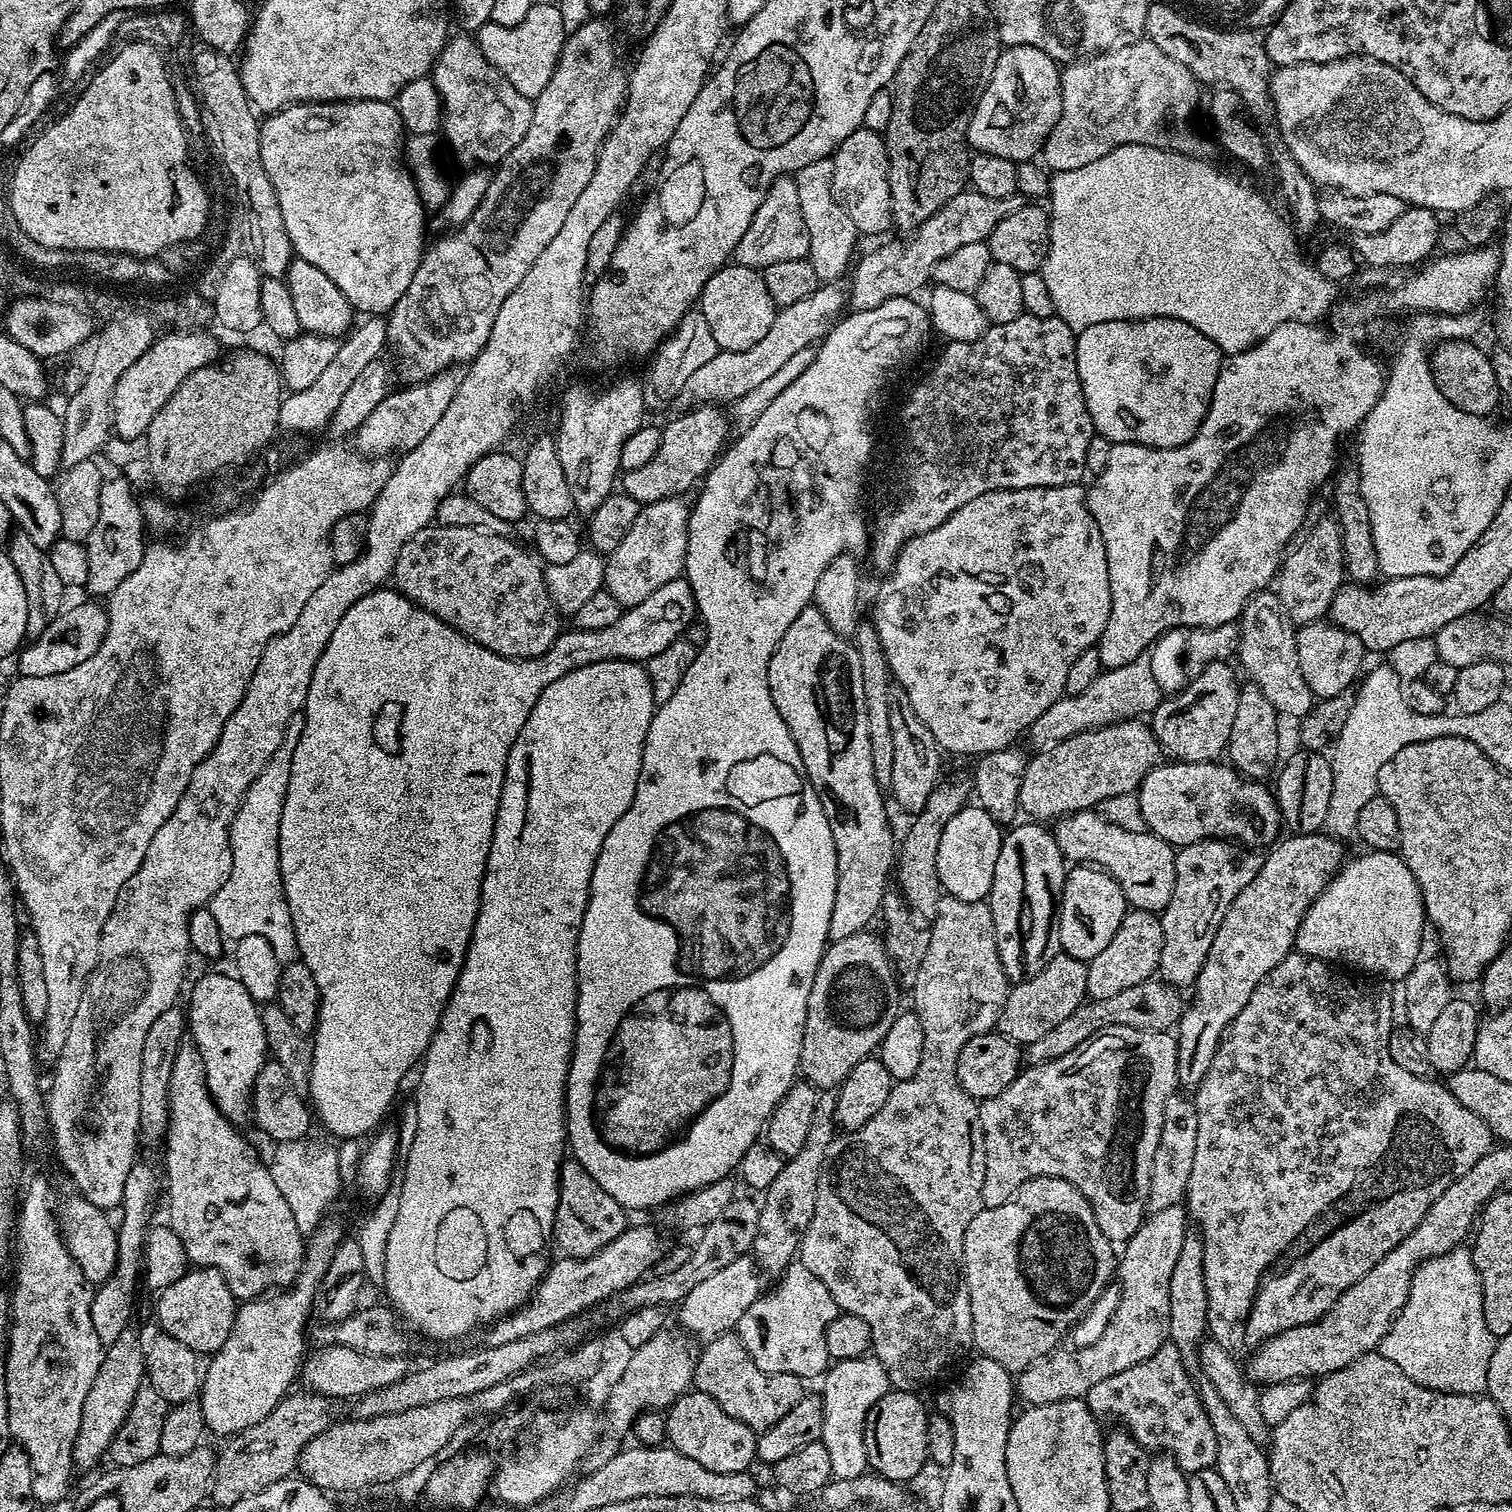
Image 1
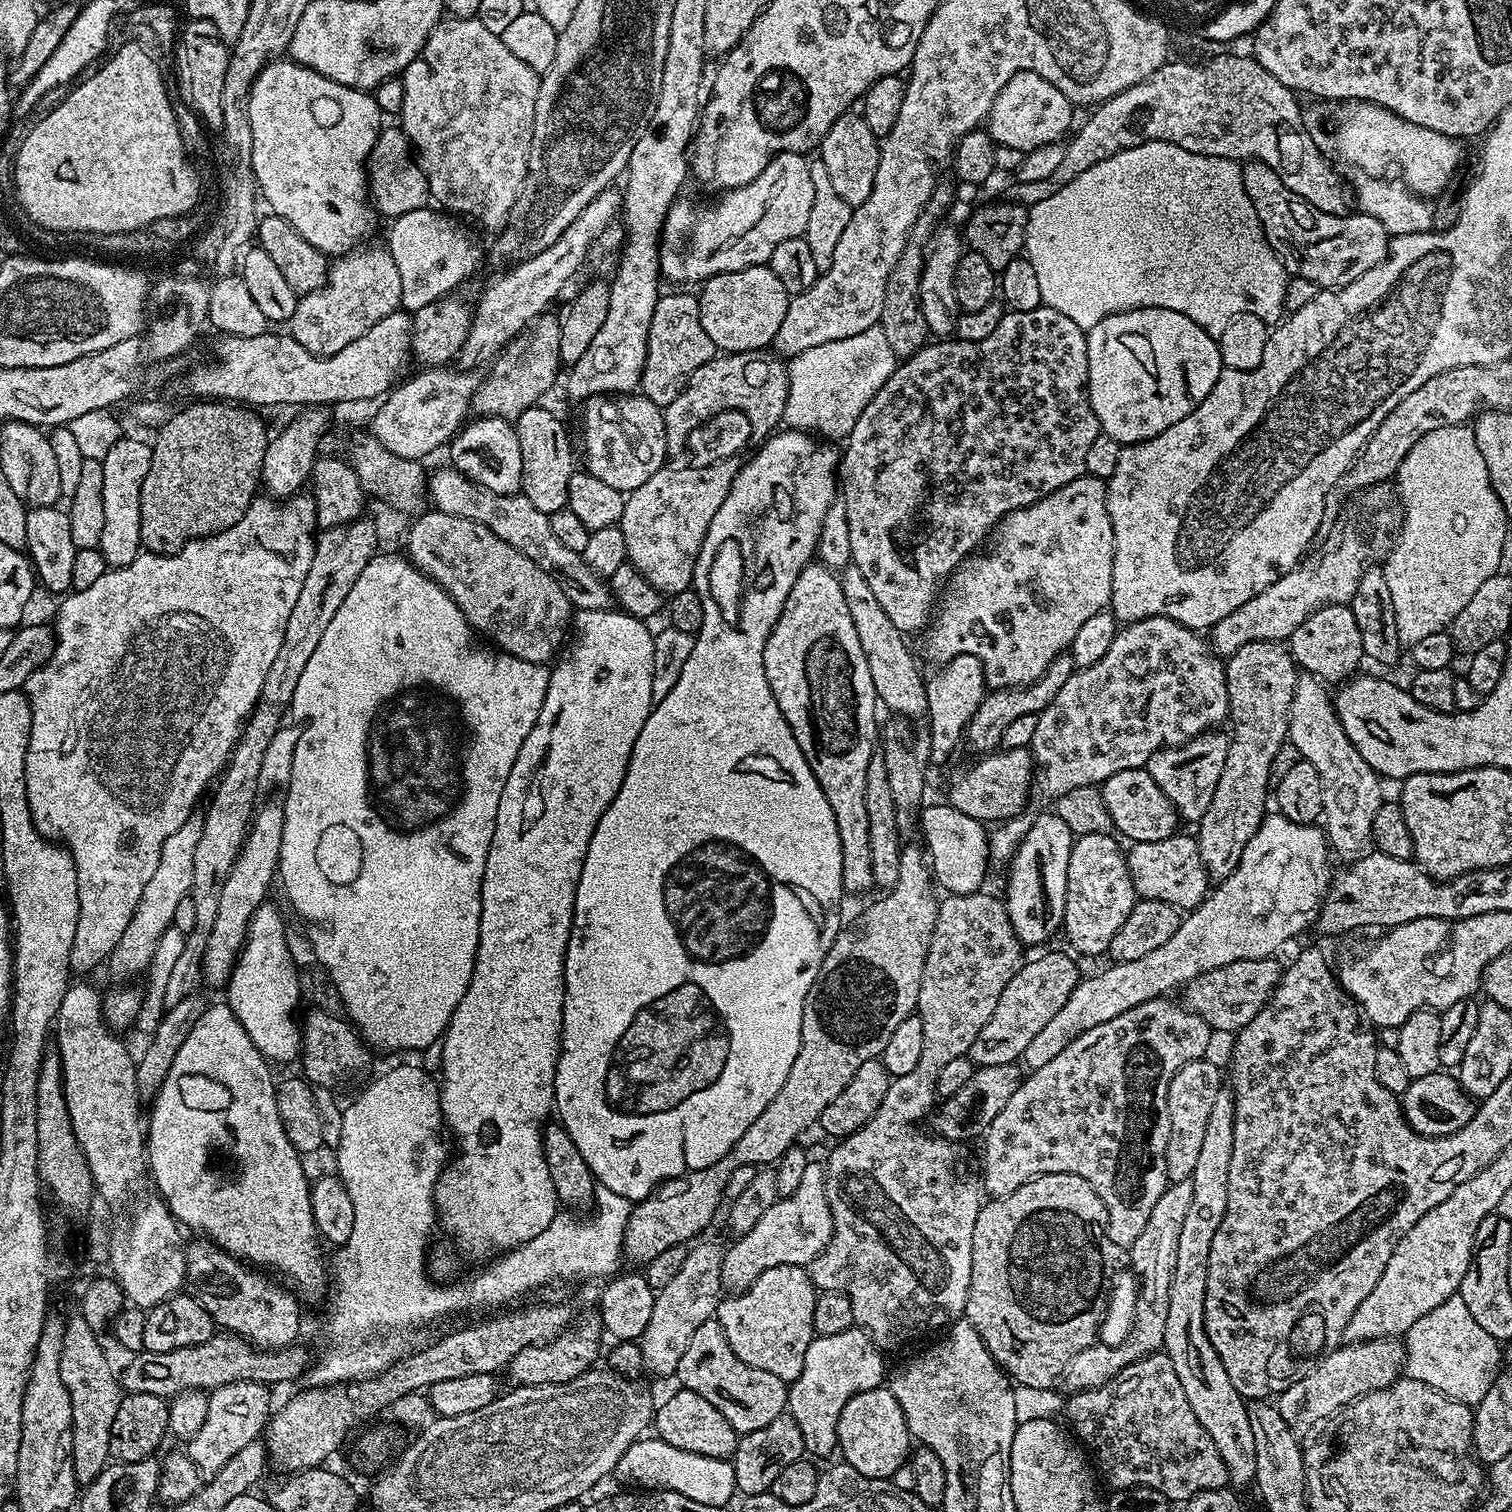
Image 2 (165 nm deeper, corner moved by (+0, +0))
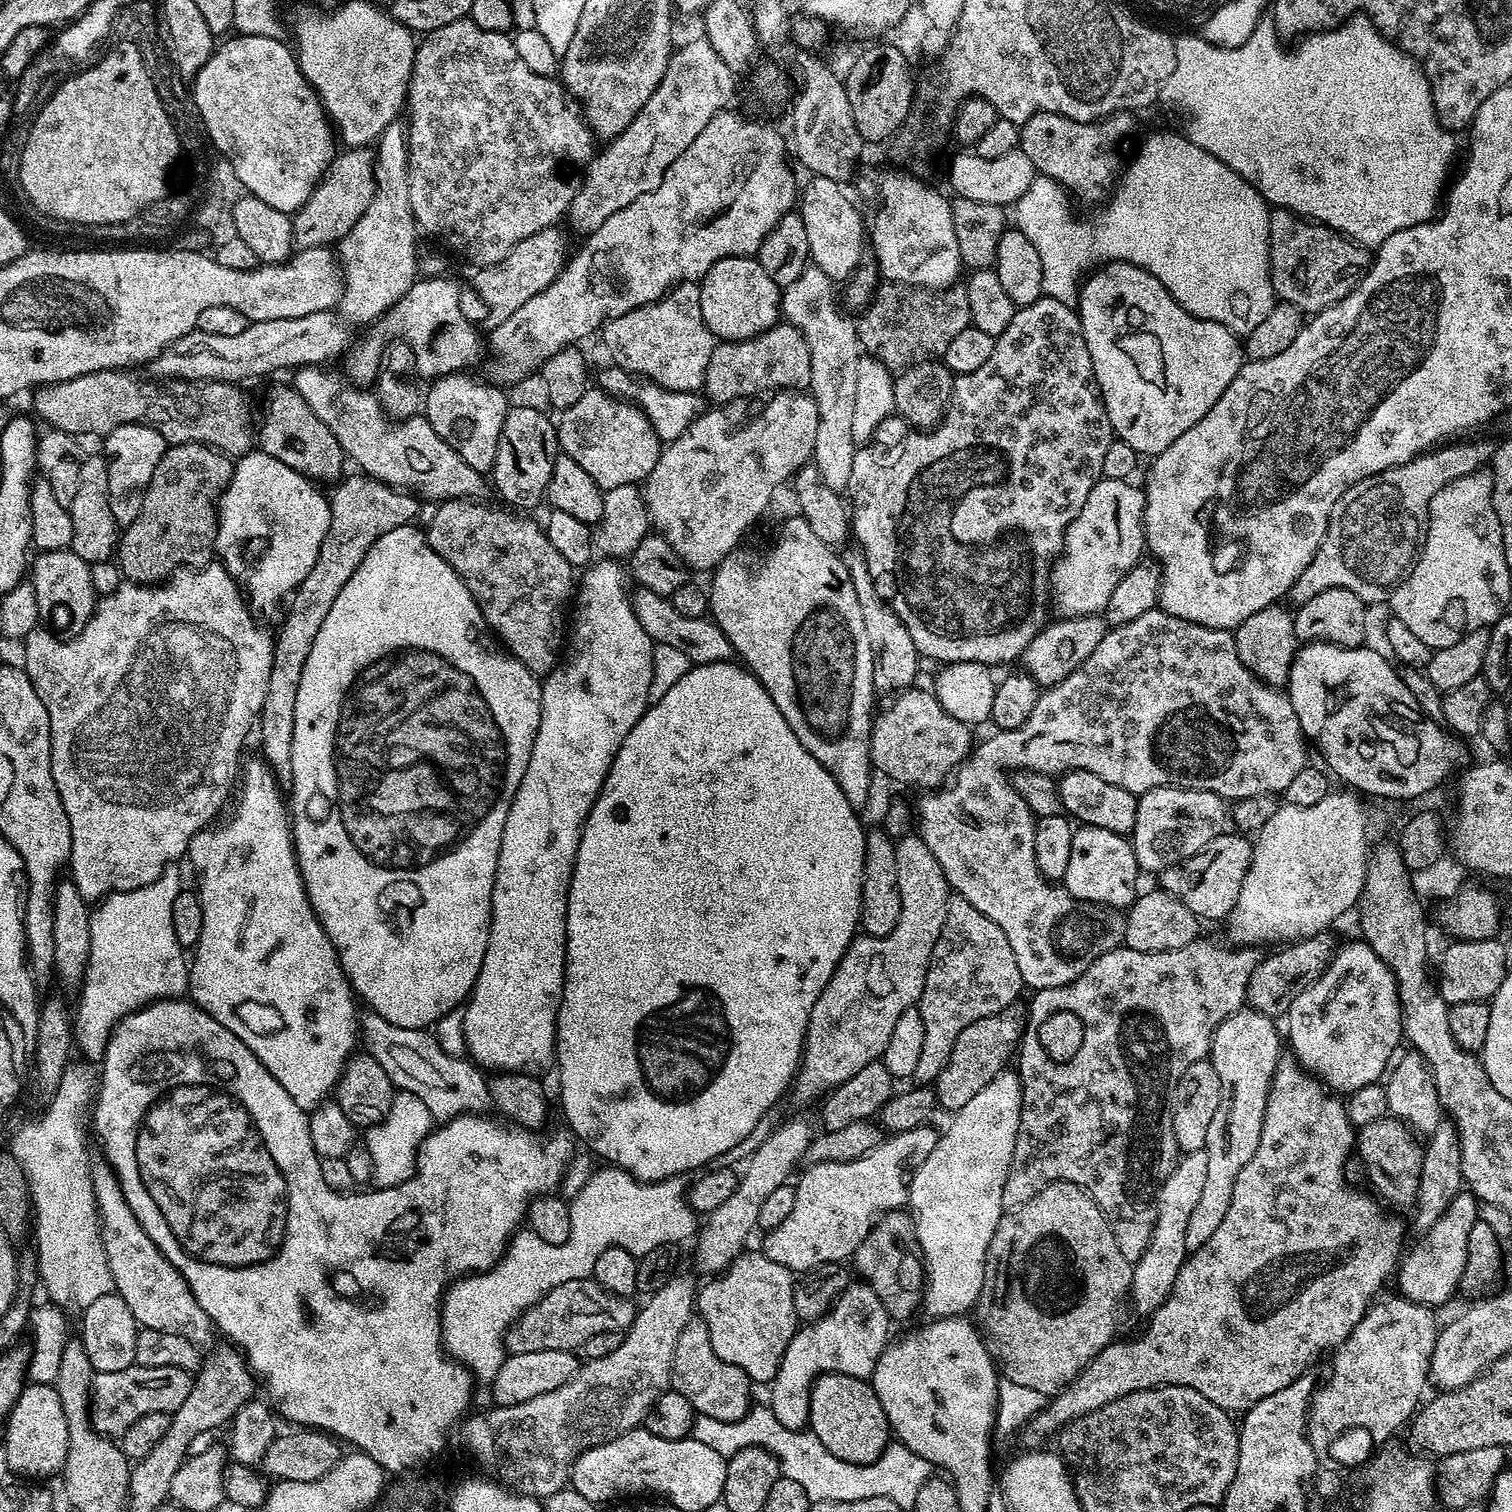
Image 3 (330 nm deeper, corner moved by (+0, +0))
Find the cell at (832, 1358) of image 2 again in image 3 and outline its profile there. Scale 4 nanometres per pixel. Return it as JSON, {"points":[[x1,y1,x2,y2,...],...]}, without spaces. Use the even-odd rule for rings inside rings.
{"points":[[852,1282,849,1283,848,1289,835,1300,832,1309,825,1316,797,1327,794,1338,790,1338,790,1344,786,1346,786,1352,782,1354,778,1374,770,1385,770,1391,772,1391,770,1407,774,1418,778,1418,778,1422,782,1422,782,1426,786,1426,788,1430,803,1429,808,1422,812,1384,822,1374,837,1372,847,1376,871,1377,882,1350,890,1342,888,1320,890,1321,889,1309,885,1308,878,1294,874,1294,871,1286,863,1282]]}

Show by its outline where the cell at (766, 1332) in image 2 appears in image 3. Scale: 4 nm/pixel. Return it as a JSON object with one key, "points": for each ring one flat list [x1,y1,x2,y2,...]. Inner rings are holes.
{"points":[[745,1250,735,1256,730,1266,713,1275,708,1285,696,1294,695,1311,710,1330,710,1346,722,1362,738,1366,751,1378,753,1385,771,1385,778,1374,782,1354,794,1338,798,1327,794,1310,794,1286,797,1277,786,1266,770,1262,763,1251]]}

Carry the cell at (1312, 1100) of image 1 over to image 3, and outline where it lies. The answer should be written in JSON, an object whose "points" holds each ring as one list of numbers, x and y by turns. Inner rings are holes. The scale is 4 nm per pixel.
{"points":[[1281,1059,1270,1086,1266,1114,1262,1122,1262,1138,1258,1138,1258,1150,1254,1150,1250,1162,1246,1162,1246,1166,1242,1166,1238,1179,1234,1181,1234,1195,1230,1198,1230,1210,1226,1210,1226,1218,1222,1218,1218,1231,1210,1234,1206,1243,1195,1249,1185,1259,1184,1265,1178,1270,1178,1278,1174,1278,1170,1294,1161,1304,1155,1305,1153,1312,1156,1313,1149,1318,1144,1333,1134,1337,1133,1340,1113,1339,1112,1343,1106,1345,1078,1373,1072,1383,1067,1384,1061,1392,1057,1392,1047,1401,1043,1412,1024,1425,1018,1436,1018,1440,1024,1443,1023,1447,1028,1450,1039,1449,1043,1445,1040,1443,1047,1436,1055,1437,1060,1429,1074,1418,1087,1412,1093,1412,1131,1392,1159,1388,1161,1384,1177,1384,1186,1386,1190,1390,1198,1390,1198,1394,1210,1398,1210,1402,1214,1402,1214,1406,1218,1406,1223,1412,1243,1414,1258,1402,1262,1402,1262,1398,1270,1398,1270,1394,1278,1394,1278,1390,1282,1390,1282,1386,1290,1386,1290,1382,1305,1375,1311,1369,1308,1367,1323,1352,1331,1353,1339,1348,1344,1339,1356,1329,1358,1322,1365,1316,1368,1309,1372,1307,1378,1296,1376,1291,1383,1286,1387,1278,1389,1280,1397,1269,1398,1261,1402,1256,1400,1247,1404,1244,1404,1224,1398,1217,1383,1216,1379,1206,1376,1205,1377,1197,1375,1195,1367,1196,1366,1193,1359,1192,1356,1188,1347,1188,1344,1185,1344,1167,1348,1164,1348,1155,1350,1157,1353,1155,1357,1135,1357,1129,1348,1117,1345,1101,1339,1095,1326,1090,1320,1080,1302,1070,1295,1059]]}

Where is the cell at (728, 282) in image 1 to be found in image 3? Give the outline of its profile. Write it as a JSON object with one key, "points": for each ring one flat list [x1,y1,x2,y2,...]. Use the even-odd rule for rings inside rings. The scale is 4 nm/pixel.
{"points":[[731,256,714,262,699,285,702,318,717,341,749,340,781,323,782,289,766,275,766,270,762,270,753,257]]}

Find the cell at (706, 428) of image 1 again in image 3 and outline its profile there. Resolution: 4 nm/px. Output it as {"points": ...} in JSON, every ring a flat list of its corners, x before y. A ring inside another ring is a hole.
{"points":[[781,322,749,340,717,343,714,354,710,354,710,366,706,366,702,392,713,405,728,406,731,400,756,396,759,392,772,394,777,390,804,390,809,382,810,346,806,346,806,338,802,338,795,326]]}

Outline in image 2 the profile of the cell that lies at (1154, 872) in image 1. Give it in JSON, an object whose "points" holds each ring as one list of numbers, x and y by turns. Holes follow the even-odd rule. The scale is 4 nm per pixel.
{"points":[[1177,834,1158,842,1133,843,1126,855,1134,890,1141,900,1170,902,1181,910,1191,910,1197,908,1210,891,1210,877,1200,857,1195,835]]}

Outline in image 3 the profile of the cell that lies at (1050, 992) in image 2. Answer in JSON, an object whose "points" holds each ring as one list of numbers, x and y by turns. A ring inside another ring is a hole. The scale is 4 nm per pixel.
{"points":[[1013,1006,993,1016,978,1018,978,1022,970,1022,970,1026,958,1034,958,1042,954,1042,954,1050,950,1050,950,1062,942,1066,942,1074,934,1081,936,1103,941,1109,948,1108,949,1113,958,1111,986,1086,986,1082,1009,1067,1008,1059,1011,1056,1013,1059,1026,1023,1025,1013,1018,1009]]}

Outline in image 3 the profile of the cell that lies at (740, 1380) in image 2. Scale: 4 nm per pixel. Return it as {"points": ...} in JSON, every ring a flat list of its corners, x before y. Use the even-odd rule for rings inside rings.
{"points":[[699,1318,688,1320,686,1326,682,1326,682,1334,678,1334,672,1355,670,1384,675,1392,686,1398,686,1402,690,1402,693,1413,718,1418,718,1422,738,1422,754,1407,751,1378,738,1370,738,1366,722,1362,722,1358,714,1354,714,1346,710,1346,710,1330,706,1330,706,1322]]}

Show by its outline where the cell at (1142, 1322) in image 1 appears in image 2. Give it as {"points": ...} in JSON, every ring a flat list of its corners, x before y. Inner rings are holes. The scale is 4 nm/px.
{"points":[[1191,1179,1171,1181,1162,1198,1158,1198,1158,1203,1146,1222,1146,1230,1138,1234,1138,1242,1134,1242,1130,1249,1130,1255,1136,1259,1136,1272,1140,1275,1140,1293,1136,1296,1136,1321,1133,1322,1124,1344,1108,1345,1097,1342,1070,1360,1062,1377,1065,1393,1097,1388,1114,1378,1126,1366,1163,1349,1166,1318,1170,1311,1170,1282,1174,1278,1178,1258,1178,1238,1182,1238,1182,1222,1190,1211,1193,1198,1194,1186]]}

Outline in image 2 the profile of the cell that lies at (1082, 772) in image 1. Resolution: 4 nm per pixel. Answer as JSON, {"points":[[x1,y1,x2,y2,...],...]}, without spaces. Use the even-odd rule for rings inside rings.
{"points":[[1004,748,973,760,976,761,969,768,960,768,953,774,952,785,949,786,946,796,947,803,960,810,962,814,981,822,1003,822,1011,816,1021,815,1027,809,1024,807,1028,804,1028,792,1030,796,1034,788,1034,761,1031,751,1028,748]]}

